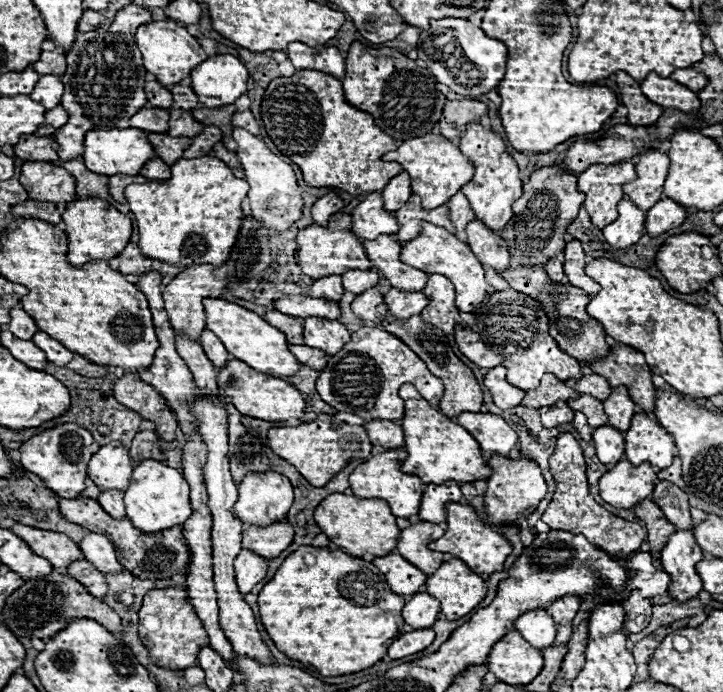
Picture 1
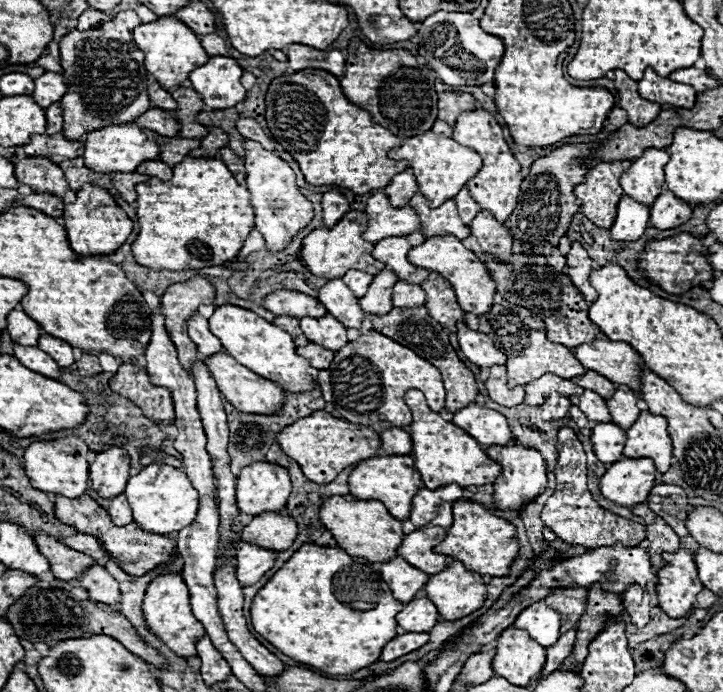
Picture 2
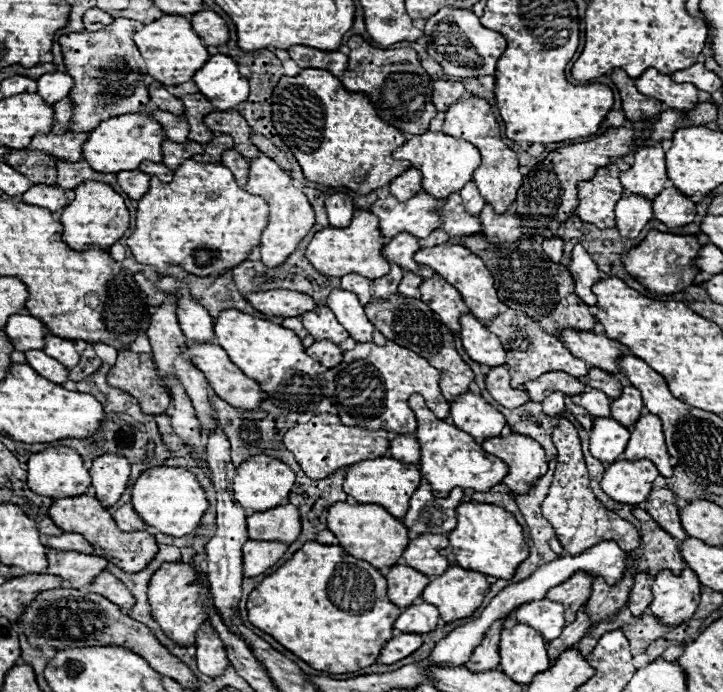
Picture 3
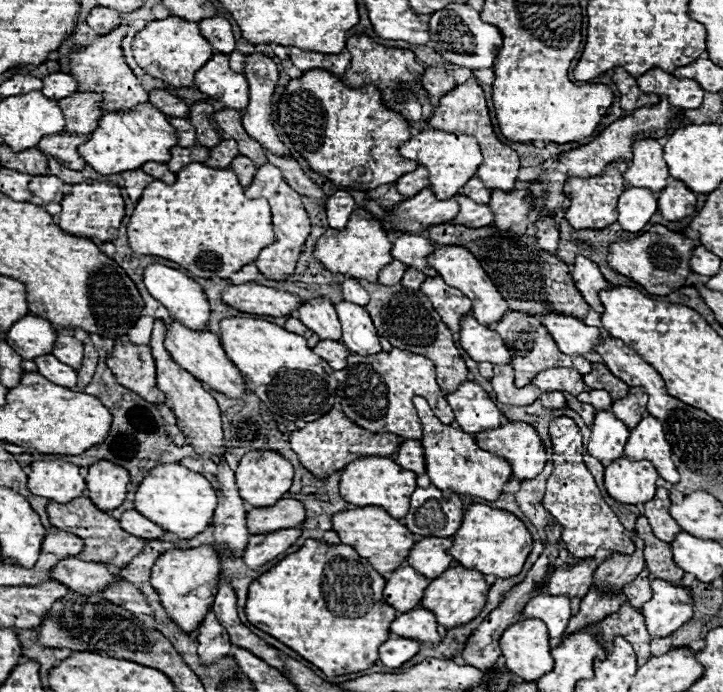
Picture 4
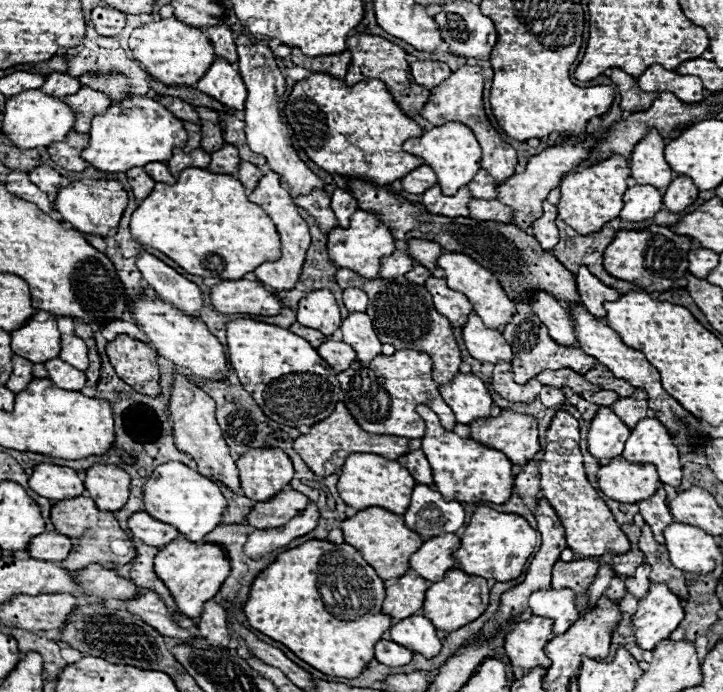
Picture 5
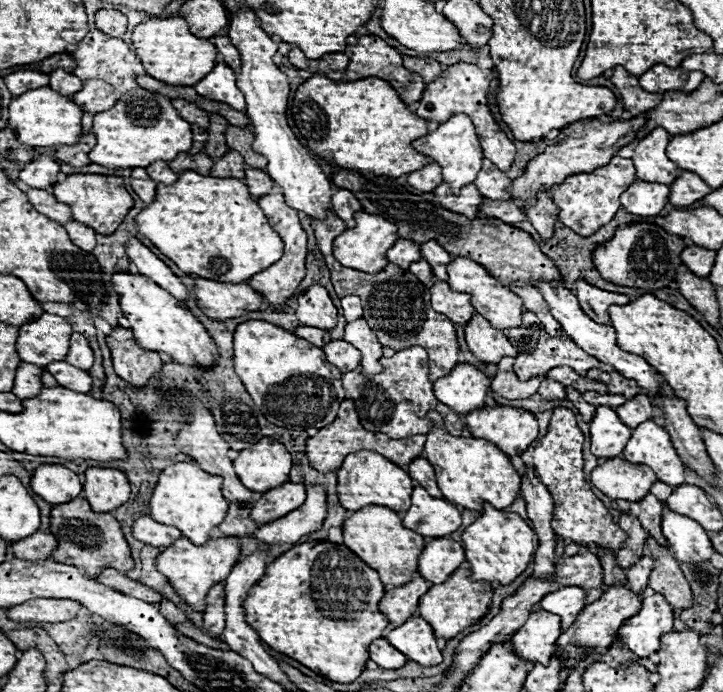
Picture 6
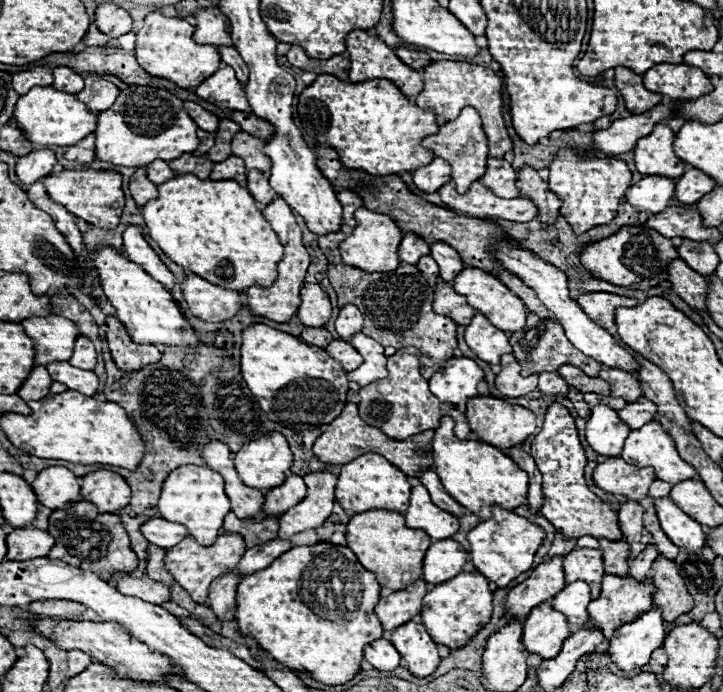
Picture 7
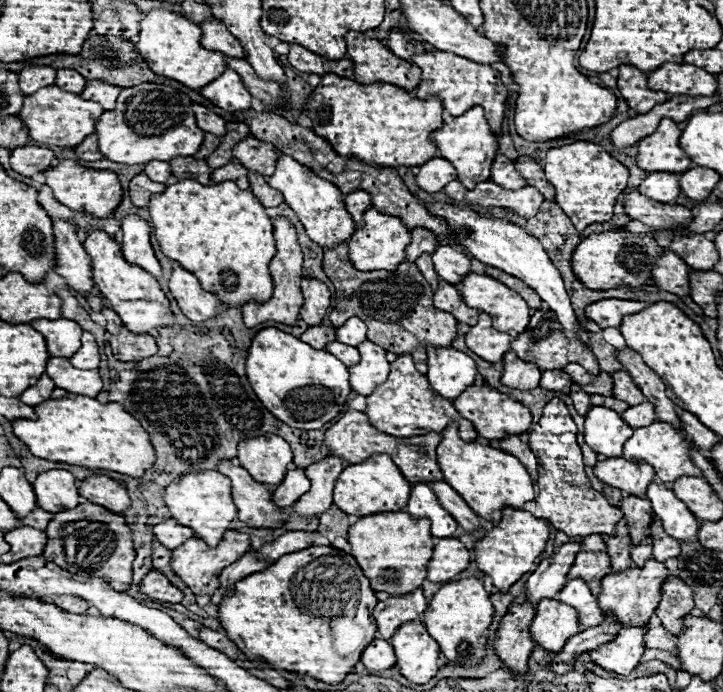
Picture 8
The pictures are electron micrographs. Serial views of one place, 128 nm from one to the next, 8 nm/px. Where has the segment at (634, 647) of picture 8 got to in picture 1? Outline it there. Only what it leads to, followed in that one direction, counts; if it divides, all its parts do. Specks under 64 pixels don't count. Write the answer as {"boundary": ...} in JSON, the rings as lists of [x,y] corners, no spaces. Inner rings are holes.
{"boundary":[[[676,530],[670,536],[670,542],[662,548],[662,568],[670,574],[668,596],[672,600],[686,602],[702,590],[702,582],[696,574],[696,564],[702,556],[692,530]]]}

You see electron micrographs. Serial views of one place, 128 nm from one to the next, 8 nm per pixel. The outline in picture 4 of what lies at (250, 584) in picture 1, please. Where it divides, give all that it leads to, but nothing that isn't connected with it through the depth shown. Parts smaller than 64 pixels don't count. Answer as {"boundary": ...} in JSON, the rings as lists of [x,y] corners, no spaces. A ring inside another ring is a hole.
{"boundary":[[[294,526],[294,530],[278,530],[278,534],[252,534],[248,540],[246,550],[242,552],[244,562],[256,570],[268,560],[282,554],[286,548],[290,548],[302,534],[302,526]]]}

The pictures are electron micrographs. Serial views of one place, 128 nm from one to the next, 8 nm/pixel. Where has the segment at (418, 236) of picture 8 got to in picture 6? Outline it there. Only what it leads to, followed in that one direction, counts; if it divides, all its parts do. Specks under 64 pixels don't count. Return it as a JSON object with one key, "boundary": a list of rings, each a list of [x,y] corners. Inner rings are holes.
{"boundary":[[[400,238],[400,240],[386,252],[386,258],[388,258],[388,262],[392,262],[392,264],[404,268],[404,270],[408,270],[408,266],[410,266],[412,262],[422,260],[420,244],[412,242],[412,240],[402,240],[402,238]]]}

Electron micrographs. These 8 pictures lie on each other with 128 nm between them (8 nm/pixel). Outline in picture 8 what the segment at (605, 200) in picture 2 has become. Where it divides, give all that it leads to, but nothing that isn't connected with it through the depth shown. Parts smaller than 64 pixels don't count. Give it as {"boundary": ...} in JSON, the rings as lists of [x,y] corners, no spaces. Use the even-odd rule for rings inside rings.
{"boundary":[[[574,142],[570,146],[550,148],[544,158],[544,172],[556,188],[556,204],[570,216],[578,230],[584,230],[594,222],[608,222],[616,198],[624,192],[628,182],[626,166],[592,142]]]}

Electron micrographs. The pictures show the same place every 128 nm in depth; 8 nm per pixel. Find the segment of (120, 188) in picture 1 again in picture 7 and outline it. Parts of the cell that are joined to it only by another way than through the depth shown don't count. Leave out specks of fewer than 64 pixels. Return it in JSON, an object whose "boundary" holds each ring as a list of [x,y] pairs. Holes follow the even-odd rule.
{"boundary":[[[140,168],[136,174],[132,174],[132,178],[130,178],[130,194],[132,194],[132,198],[136,200],[138,206],[144,206],[148,200],[154,200],[158,196],[156,184],[152,184],[146,178],[144,168]]]}

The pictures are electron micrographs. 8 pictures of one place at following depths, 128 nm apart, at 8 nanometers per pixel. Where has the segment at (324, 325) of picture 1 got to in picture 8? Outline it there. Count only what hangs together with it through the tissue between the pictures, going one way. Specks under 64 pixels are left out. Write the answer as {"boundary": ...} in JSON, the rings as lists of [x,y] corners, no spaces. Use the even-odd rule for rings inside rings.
{"boundary":[[[302,278],[302,294],[306,298],[300,308],[300,318],[310,326],[320,324],[330,306],[330,290],[324,282],[316,278]]]}

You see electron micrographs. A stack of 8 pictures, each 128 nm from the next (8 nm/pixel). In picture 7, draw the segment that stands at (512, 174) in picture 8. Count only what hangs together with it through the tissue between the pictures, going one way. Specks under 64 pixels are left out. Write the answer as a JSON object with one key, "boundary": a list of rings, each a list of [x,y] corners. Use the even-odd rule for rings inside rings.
{"boundary":[[[488,158],[488,170],[480,178],[484,186],[488,186],[500,198],[518,198],[516,186],[516,170],[504,158]]]}

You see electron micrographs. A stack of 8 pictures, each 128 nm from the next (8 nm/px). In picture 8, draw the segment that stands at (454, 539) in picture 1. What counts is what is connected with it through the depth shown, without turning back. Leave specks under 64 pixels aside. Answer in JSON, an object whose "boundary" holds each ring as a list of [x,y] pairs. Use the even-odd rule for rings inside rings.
{"boundary":[[[504,508],[502,522],[476,542],[474,552],[476,552],[478,570],[488,574],[500,592],[508,592],[514,582],[518,582],[526,572],[532,572],[536,568],[534,560],[544,552],[548,536],[550,536],[550,526],[546,520],[534,518],[526,510]]]}

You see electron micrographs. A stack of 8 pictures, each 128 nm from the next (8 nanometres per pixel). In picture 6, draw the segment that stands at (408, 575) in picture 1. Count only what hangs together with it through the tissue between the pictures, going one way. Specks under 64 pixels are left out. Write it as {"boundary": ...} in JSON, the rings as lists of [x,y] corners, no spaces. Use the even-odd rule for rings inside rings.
{"boundary":[[[416,576],[412,582],[398,586],[394,590],[388,590],[380,600],[380,612],[388,618],[392,626],[404,624],[408,618],[414,616],[414,612],[418,610],[420,596],[426,594],[430,586],[432,586],[430,582]]]}

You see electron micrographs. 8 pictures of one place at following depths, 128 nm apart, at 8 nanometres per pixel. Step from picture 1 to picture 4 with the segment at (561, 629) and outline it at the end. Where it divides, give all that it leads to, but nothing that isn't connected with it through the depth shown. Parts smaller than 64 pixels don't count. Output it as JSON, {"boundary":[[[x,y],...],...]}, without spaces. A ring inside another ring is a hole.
{"boundary":[[[584,560],[574,566],[558,566],[550,580],[548,580],[548,592],[558,596],[558,594],[568,594],[572,600],[584,598],[586,592],[590,590],[594,582],[594,570],[596,570],[596,560]]]}

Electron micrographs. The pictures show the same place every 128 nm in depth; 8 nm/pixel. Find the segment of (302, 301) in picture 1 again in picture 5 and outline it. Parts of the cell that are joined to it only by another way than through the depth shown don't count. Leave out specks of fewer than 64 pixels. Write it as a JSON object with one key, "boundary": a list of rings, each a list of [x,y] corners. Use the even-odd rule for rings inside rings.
{"boundary":[[[224,280],[210,288],[210,302],[218,314],[262,314],[280,312],[280,300],[274,298],[260,282]]]}

